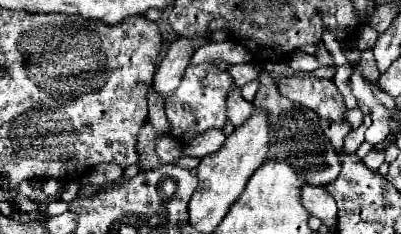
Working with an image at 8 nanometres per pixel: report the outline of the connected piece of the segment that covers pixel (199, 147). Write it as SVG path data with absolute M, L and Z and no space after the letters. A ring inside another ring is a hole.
M206 130L190 142L192 154L194 156L212 154L212 152L216 152L216 148L220 148L220 144L224 144L224 140L226 140L226 136L222 134L222 130Z

